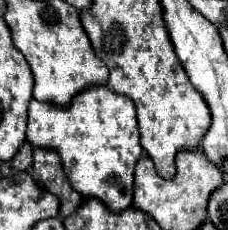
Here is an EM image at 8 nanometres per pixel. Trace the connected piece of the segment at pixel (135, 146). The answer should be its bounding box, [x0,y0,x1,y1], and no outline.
[26,83,144,211]

